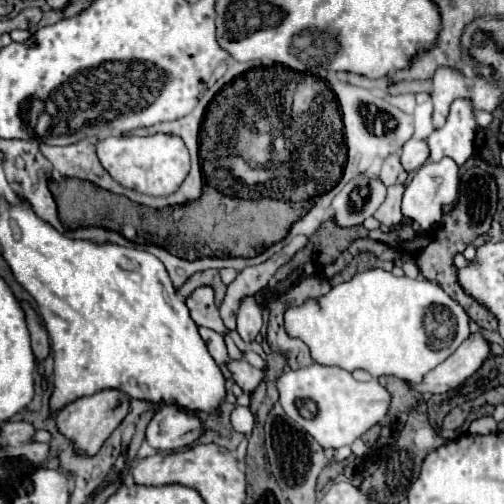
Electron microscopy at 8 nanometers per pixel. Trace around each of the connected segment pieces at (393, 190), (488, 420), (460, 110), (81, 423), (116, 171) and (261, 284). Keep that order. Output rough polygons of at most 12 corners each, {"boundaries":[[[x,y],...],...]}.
{"boundaries":[[[403,184],[387,188],[385,202],[373,214],[381,224],[403,220]],[[491,416],[469,426],[471,434],[493,434],[497,422]],[[469,100],[451,104],[447,124],[427,140],[429,160],[463,166],[473,154]],[[119,390],[79,398],[57,414],[75,454],[95,456],[131,410]],[[111,134],[95,154],[115,182],[175,194],[189,150],[175,134]],[[295,236],[273,258],[249,266],[229,284],[219,314],[235,330],[235,314],[247,296],[267,288],[273,274],[307,246]]]}

